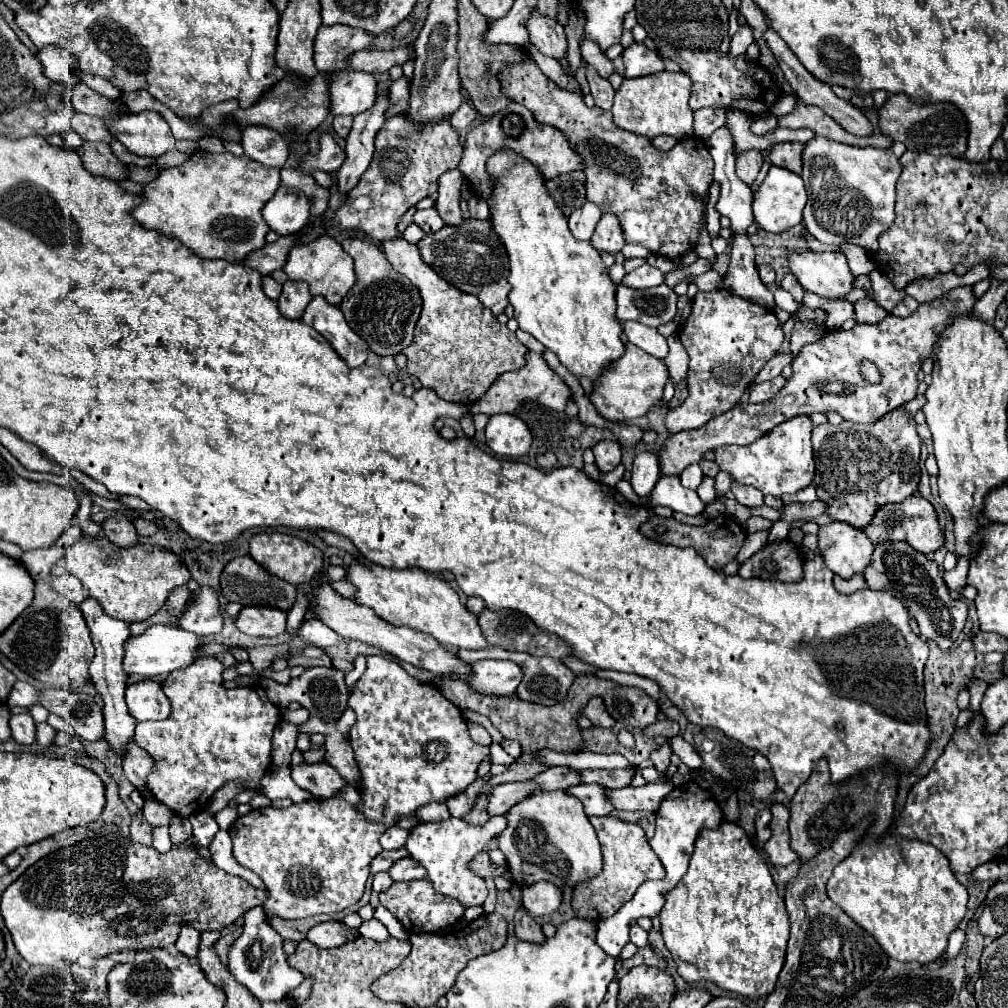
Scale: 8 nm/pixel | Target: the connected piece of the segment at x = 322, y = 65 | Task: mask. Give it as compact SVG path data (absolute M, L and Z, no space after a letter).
M345 24L321 26L315 38L315 66L321 72L331 72L343 68L345 60L357 52L367 50L375 40L373 34L361 32L359 28L349 28Z

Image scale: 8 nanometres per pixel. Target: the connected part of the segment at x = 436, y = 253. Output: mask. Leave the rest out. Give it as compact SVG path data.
M469 218L463 220L459 226L447 224L433 234L425 234L417 242L417 248L425 264L429 264L437 272L437 276L441 276L445 282L453 284L455 288L467 294L475 294L495 316L507 308L509 304L507 296L511 290L507 282L509 258L499 236L493 234L493 224L489 218L487 220Z

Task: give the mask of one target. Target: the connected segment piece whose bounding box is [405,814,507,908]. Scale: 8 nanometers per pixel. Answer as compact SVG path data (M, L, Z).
M505 814L491 816L489 822L483 824L483 826L473 826L473 824L469 824L465 820L459 820L459 818L449 818L449 820L443 820L443 822L427 822L427 824L415 826L409 832L409 840L407 840L405 848L407 848L407 852L413 860L417 860L421 866L425 866L427 878L431 880L433 888L439 894L457 900L465 908L481 906L487 898L485 880L481 876L477 876L475 872L471 872L469 862L479 852L487 850L489 842L505 830L505 824L507 824Z

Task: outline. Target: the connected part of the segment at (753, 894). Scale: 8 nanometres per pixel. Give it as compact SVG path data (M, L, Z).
M723 822L717 830L701 830L699 838L697 838L697 844L695 844L695 852L691 856L691 862L689 862L689 870L687 874L679 880L679 884L669 890L665 894L665 904L661 908L661 914L659 914L659 920L661 920L661 932L663 932L663 940L665 940L665 946L669 948L673 960L677 962L677 972L679 976L687 982L687 984L695 984L695 982L703 982L703 980L709 980L713 984L717 984L721 990L727 990L727 992L735 992L735 994L741 994L749 1000L757 1000L761 996L767 996L769 992L773 992L775 988L775 982L777 982L777 976L785 964L785 952L787 952L787 940L789 940L789 918L787 918L787 910L785 910L785 902L779 898L779 892L777 892L777 886L771 878L771 872L765 864L765 860L757 854L757 850L753 848L749 836L745 834L745 830L733 822Z

